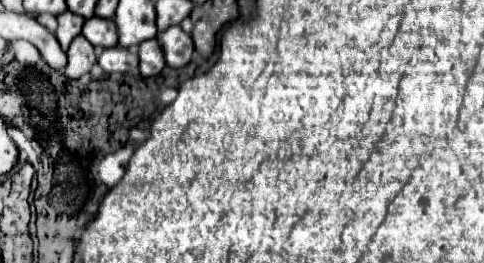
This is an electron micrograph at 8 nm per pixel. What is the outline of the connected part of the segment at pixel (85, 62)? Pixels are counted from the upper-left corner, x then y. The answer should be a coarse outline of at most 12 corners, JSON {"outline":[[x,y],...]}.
{"outline":[[81,34],[67,50],[63,74],[77,80],[97,62],[93,44]]}

